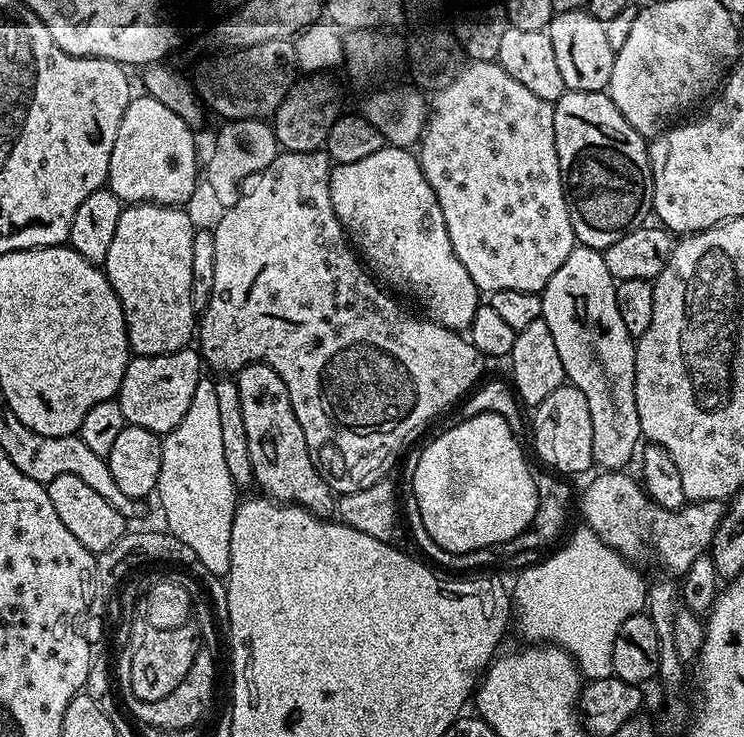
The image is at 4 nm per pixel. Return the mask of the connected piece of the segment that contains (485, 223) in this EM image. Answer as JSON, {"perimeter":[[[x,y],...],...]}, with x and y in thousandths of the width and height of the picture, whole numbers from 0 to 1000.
{"perimeter":[[[641,81],[628,90],[579,142],[562,216],[594,280],[605,334],[626,361],[626,372],[637,377],[637,388],[651,399],[683,393],[726,399],[777,335],[745,198],[745,141],[707,122],[669,84]]]}

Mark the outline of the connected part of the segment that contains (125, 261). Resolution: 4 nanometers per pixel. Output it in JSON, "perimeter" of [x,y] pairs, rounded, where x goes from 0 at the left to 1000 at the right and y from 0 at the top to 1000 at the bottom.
{"perimeter":[[[175,277],[163,286],[159,307],[153,307],[153,323],[148,327],[148,339],[137,362],[153,399],[159,399],[161,406],[172,469],[184,483],[216,483],[251,472],[259,465],[266,445],[266,426],[255,410],[255,360],[265,311],[247,286],[242,280]]]}

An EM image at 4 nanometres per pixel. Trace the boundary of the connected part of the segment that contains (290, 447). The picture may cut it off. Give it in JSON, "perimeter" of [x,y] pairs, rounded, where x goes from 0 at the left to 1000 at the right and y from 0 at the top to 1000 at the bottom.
{"perimeter":[[[332,494],[324,505],[316,506],[315,514],[320,524],[320,540],[325,545],[325,574],[331,578],[331,605],[336,611],[336,632],[343,661],[349,661],[356,674],[378,685],[410,689],[413,695],[433,692],[433,687],[438,687],[449,669],[445,659],[433,650],[419,624],[411,605],[411,589],[406,589],[406,578],[395,562],[395,551],[390,551],[384,518],[379,518],[379,513],[374,513],[374,507],[368,507],[368,502],[356,494]]]}

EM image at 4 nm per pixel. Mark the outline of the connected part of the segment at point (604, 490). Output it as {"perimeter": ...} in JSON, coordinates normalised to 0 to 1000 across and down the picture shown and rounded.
{"perimeter":[[[812,638],[801,643],[806,646],[792,654],[780,678],[784,710],[840,760],[862,763],[878,749],[883,763],[898,775],[894,777],[918,783],[919,776],[927,773],[927,763],[956,745],[960,725],[973,701],[974,680],[938,678],[902,695],[880,684],[844,643],[839,638]]]}

